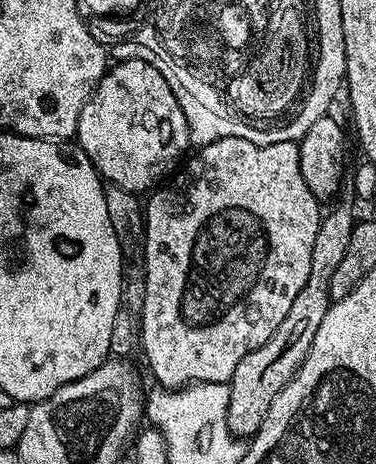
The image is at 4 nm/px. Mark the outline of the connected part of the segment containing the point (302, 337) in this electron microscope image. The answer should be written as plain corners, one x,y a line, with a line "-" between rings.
335,203
331,212
327,211
320,222
320,230
316,234
316,243
312,245
312,270
308,270
308,282
304,282
304,290
296,294
296,302
292,302
292,310
288,310
288,318
280,322
276,334
264,342
248,358
236,366
236,374
228,382
230,397
226,421
232,434
239,438
257,436
276,394
284,390
284,386
294,377
296,370
304,362
308,350
312,346
312,338
316,338
316,330
320,330
320,322
324,314
328,314
332,303
329,294
329,283
336,266
343,261
344,250
351,241
352,230
356,223
354,212
346,204

